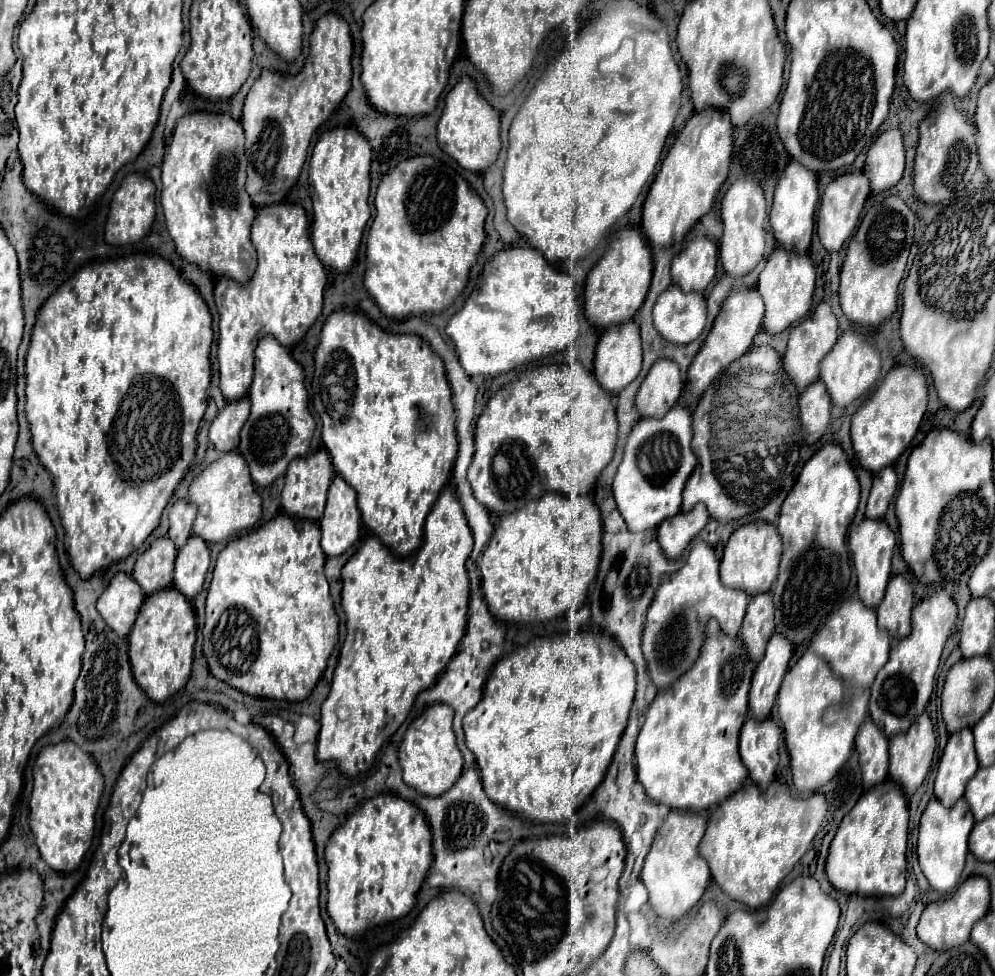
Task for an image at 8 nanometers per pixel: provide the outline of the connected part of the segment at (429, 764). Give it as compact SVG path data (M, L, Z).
M444 704L428 706L416 722L406 730L404 740L398 748L398 762L404 772L404 782L412 788L420 790L426 796L440 796L446 792L462 772L462 752L456 746L454 730L452 730L454 710Z

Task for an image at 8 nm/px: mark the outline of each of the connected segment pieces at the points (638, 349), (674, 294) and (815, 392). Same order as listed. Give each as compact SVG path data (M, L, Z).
M630 320L620 326L606 328L598 340L596 358L594 358L594 376L600 382L600 386L610 394L618 394L640 374L640 368L642 368L642 346L640 346L638 324Z
M672 284L660 294L654 306L656 330L674 344L690 344L696 340L706 324L704 294L684 294L680 286Z
M814 382L804 388L798 398L800 406L800 422L808 434L824 434L830 420L830 398L824 382Z

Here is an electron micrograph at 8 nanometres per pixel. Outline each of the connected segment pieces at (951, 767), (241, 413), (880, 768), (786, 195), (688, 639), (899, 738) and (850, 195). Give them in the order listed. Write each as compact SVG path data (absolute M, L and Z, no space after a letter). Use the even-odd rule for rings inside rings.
M970 728L950 734L944 754L938 764L934 782L934 796L944 804L952 806L964 796L966 782L976 774L978 758L974 752L974 736Z
M248 396L240 400L226 402L226 406L218 412L214 422L210 424L210 442L218 452L234 450L240 442L240 430L250 414Z
M866 718L856 734L856 752L862 768L864 788L872 788L888 776L888 738Z
M792 160L788 162L784 174L776 182L774 190L774 204L770 210L770 226L774 232L774 238L780 246L786 250L792 250L796 254L806 254L812 232L814 232L814 212L818 204L818 180L812 170L806 166L800 166L800 162Z
M696 542L686 564L678 572L662 580L654 602L648 608L642 652L646 658L648 674L660 690L676 682L684 674L684 670L688 670L698 658L698 642L704 634L706 620L716 618L720 630L724 630L724 634L728 636L736 636L740 630L748 594L744 594L744 590L724 586L718 568L720 560L716 558L714 548L706 542Z
M926 712L910 726L910 730L890 738L890 776L906 794L914 794L926 778L934 750L934 726Z
M848 172L838 176L836 180L832 180L820 200L820 210L818 210L818 220L816 220L816 230L818 230L818 238L820 244L826 250L840 250L842 244L846 240L850 240L852 232L858 226L858 218L860 212L864 208L864 202L870 194L870 180L864 172Z

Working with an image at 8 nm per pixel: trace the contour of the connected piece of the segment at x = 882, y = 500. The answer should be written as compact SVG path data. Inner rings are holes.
M886 466L878 474L874 474L872 490L866 504L866 518L882 518L896 488L898 488L898 476L892 466Z

